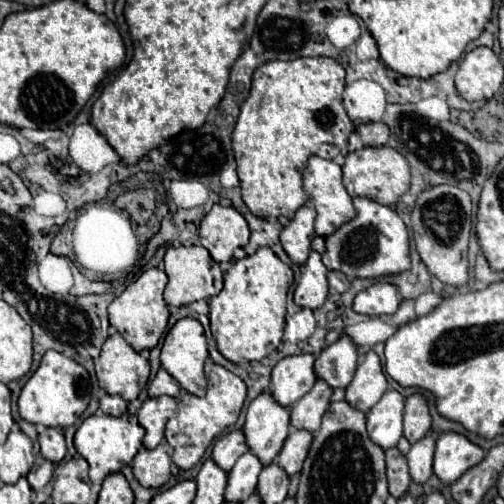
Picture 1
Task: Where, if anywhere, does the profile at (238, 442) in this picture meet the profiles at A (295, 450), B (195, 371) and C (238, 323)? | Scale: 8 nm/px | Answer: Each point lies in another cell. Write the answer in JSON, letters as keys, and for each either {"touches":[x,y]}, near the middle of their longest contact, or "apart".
{"A":"apart","B":"apart","C":"apart"}

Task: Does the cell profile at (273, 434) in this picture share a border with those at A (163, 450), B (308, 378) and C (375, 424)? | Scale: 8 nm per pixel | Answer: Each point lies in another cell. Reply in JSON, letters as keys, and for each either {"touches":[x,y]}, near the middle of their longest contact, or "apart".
{"A":"apart","B":{"touches":[276,400]},"C":"apart"}

